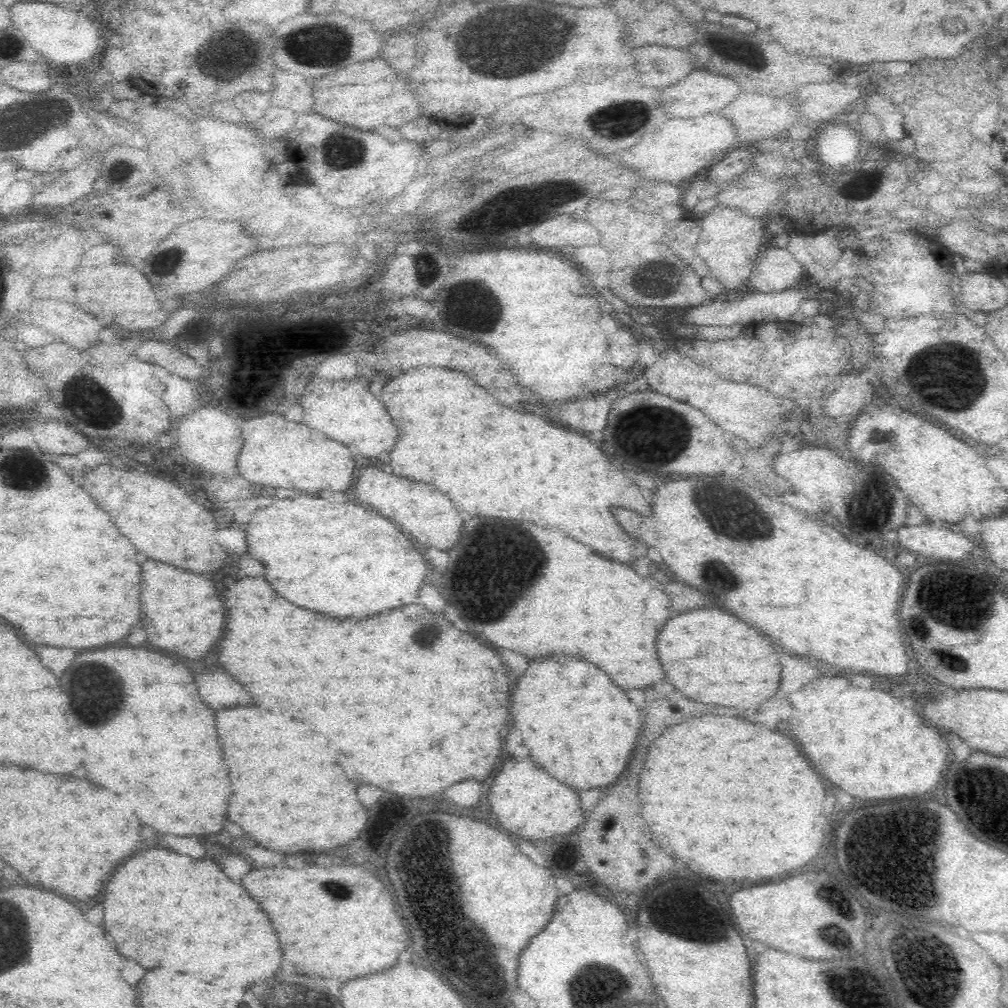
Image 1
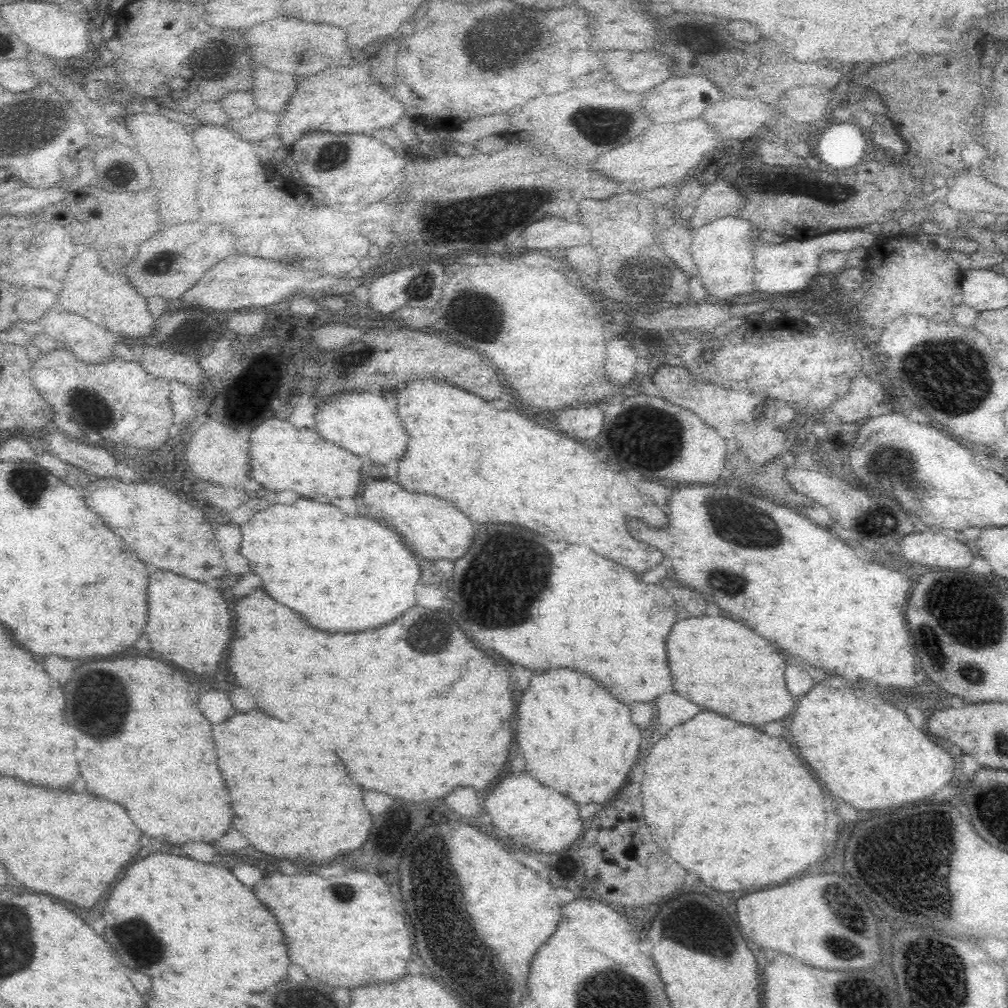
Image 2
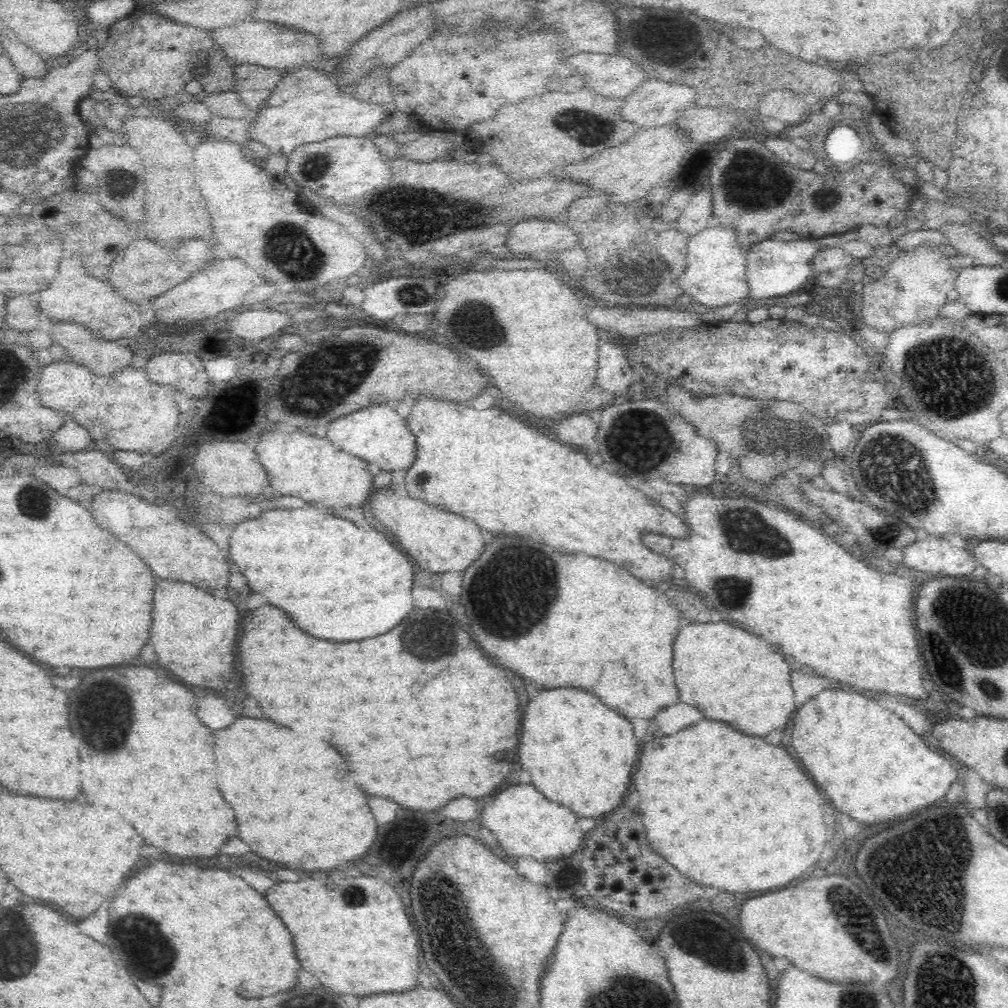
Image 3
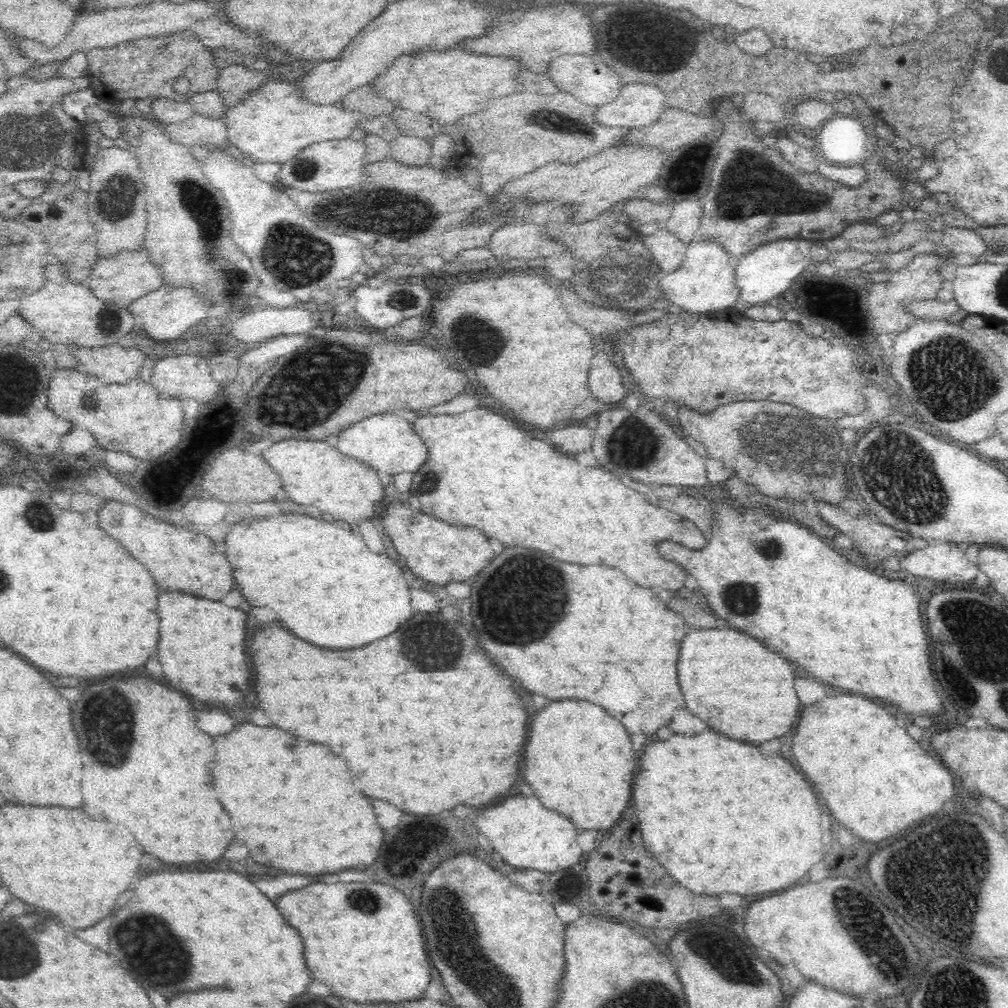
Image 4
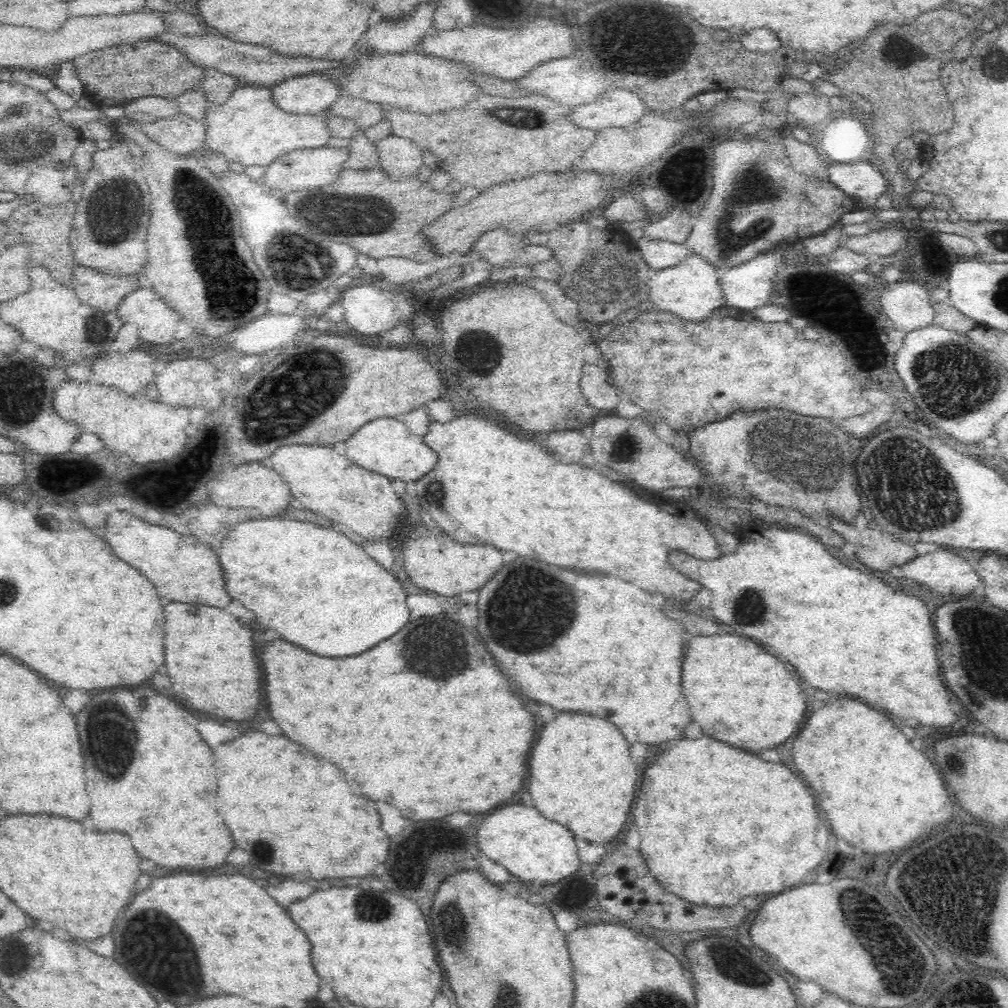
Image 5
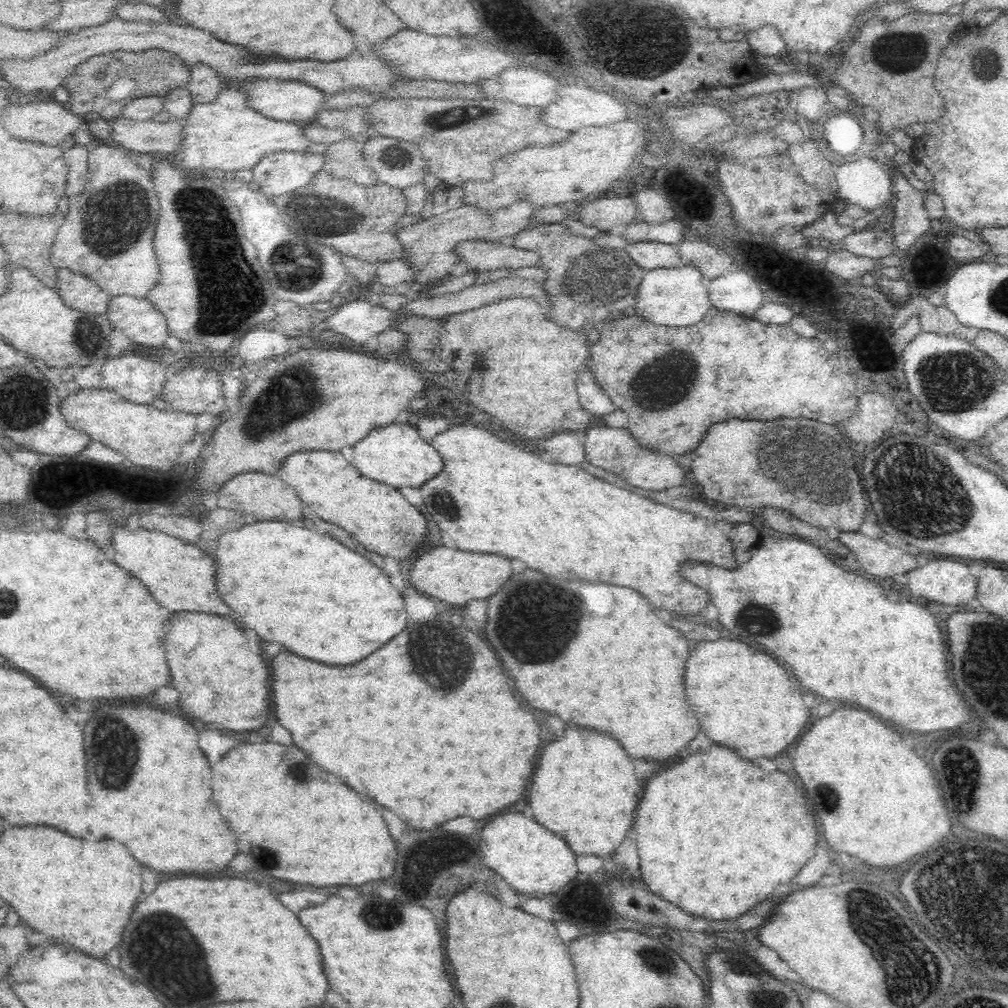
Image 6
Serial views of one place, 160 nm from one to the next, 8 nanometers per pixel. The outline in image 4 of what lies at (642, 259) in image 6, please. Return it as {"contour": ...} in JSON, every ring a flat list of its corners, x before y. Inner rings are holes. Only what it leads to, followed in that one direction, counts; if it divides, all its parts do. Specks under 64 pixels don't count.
{"contour":[[660,229,660,232,644,238,646,248,652,252,652,256,656,259,658,266,664,274,670,274,684,262,684,252,686,252,686,244,680,242,676,235,670,234,668,230]]}

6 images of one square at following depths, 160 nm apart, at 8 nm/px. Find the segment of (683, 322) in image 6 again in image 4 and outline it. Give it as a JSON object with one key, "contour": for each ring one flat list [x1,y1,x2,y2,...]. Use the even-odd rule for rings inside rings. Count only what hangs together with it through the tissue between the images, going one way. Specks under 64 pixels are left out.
{"contour":[[702,240,690,242,682,266,672,274,661,274,656,282,658,292,666,292,666,298,683,310,699,314,715,314,717,311,732,310,738,300,738,286,734,275,734,262,720,242]]}

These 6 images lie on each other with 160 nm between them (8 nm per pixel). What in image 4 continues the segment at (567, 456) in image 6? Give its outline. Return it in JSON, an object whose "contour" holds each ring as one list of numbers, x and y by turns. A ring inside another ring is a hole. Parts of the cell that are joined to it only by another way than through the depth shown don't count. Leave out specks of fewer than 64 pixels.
{"contour":[[568,426,554,430,548,438,556,450,572,454,572,456,590,450,595,430,584,426]]}

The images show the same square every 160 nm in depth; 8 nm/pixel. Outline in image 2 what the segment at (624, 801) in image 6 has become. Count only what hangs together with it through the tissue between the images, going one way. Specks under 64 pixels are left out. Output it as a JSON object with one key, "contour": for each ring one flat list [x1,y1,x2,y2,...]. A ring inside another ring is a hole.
{"contour":[[572,668,536,674,530,688,522,694,516,712,518,746,526,752,528,772,542,784,570,796,578,806,590,803,601,805,625,784,640,750,640,728,630,720,630,708,616,700,602,684,594,682,590,674,582,674]]}

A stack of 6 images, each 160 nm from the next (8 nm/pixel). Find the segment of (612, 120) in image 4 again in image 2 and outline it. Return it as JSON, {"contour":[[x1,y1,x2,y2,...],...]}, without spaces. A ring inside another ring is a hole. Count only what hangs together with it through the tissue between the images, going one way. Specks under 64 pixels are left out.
{"contour":[[680,76,680,78,670,78,664,84,656,86,650,90,642,102,644,112,654,120,654,122,682,122,690,118,698,118,704,114,704,110,716,102,722,100,722,92,704,76]]}

